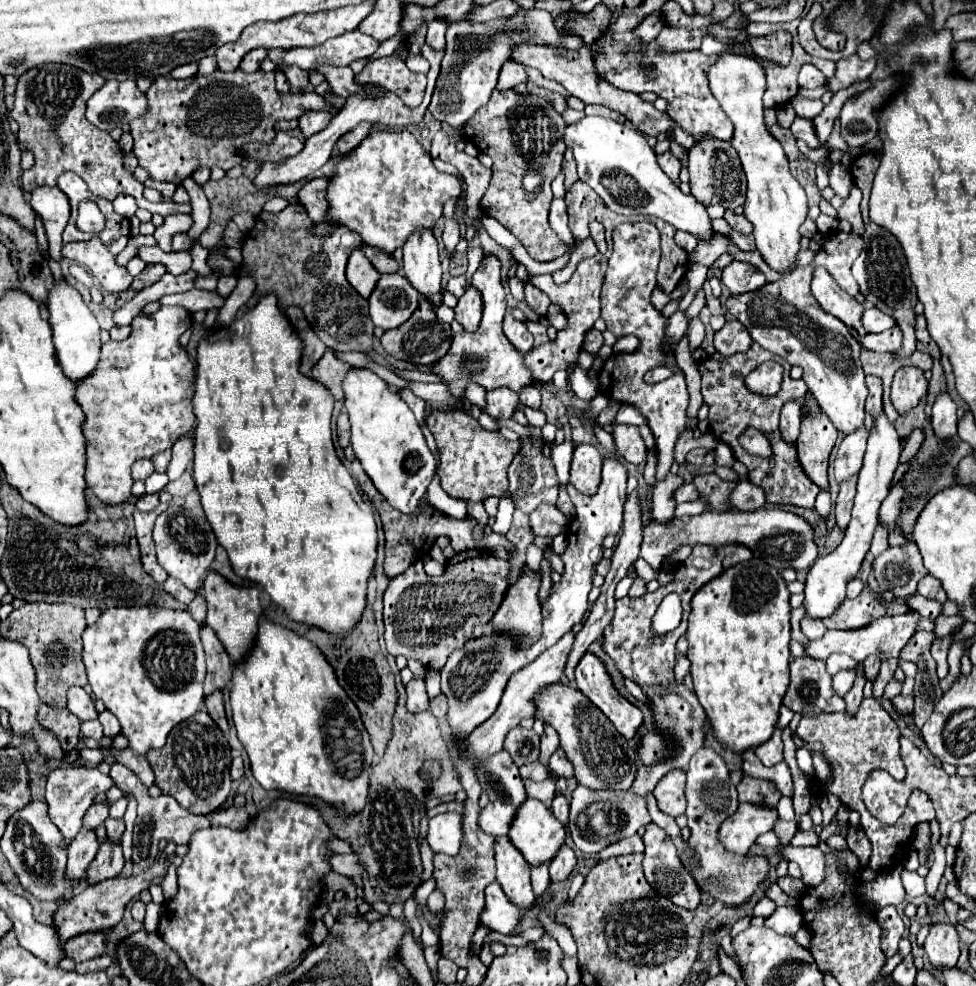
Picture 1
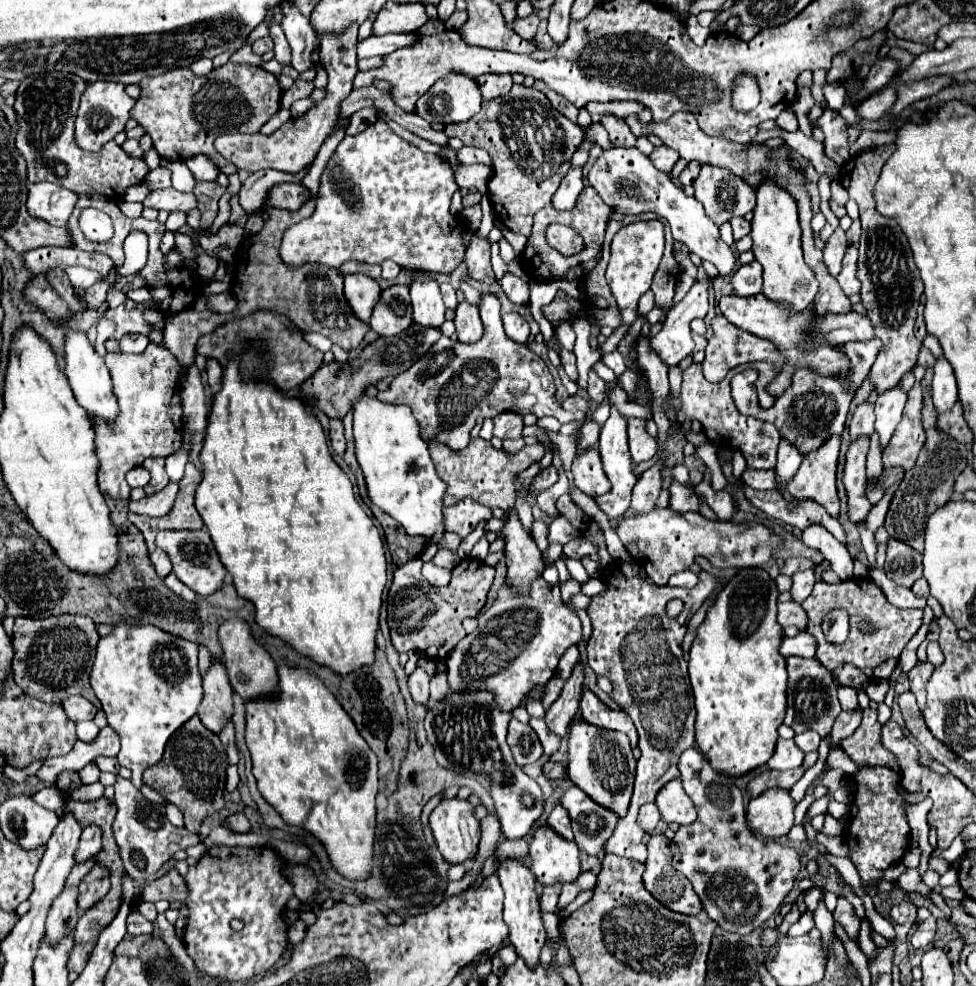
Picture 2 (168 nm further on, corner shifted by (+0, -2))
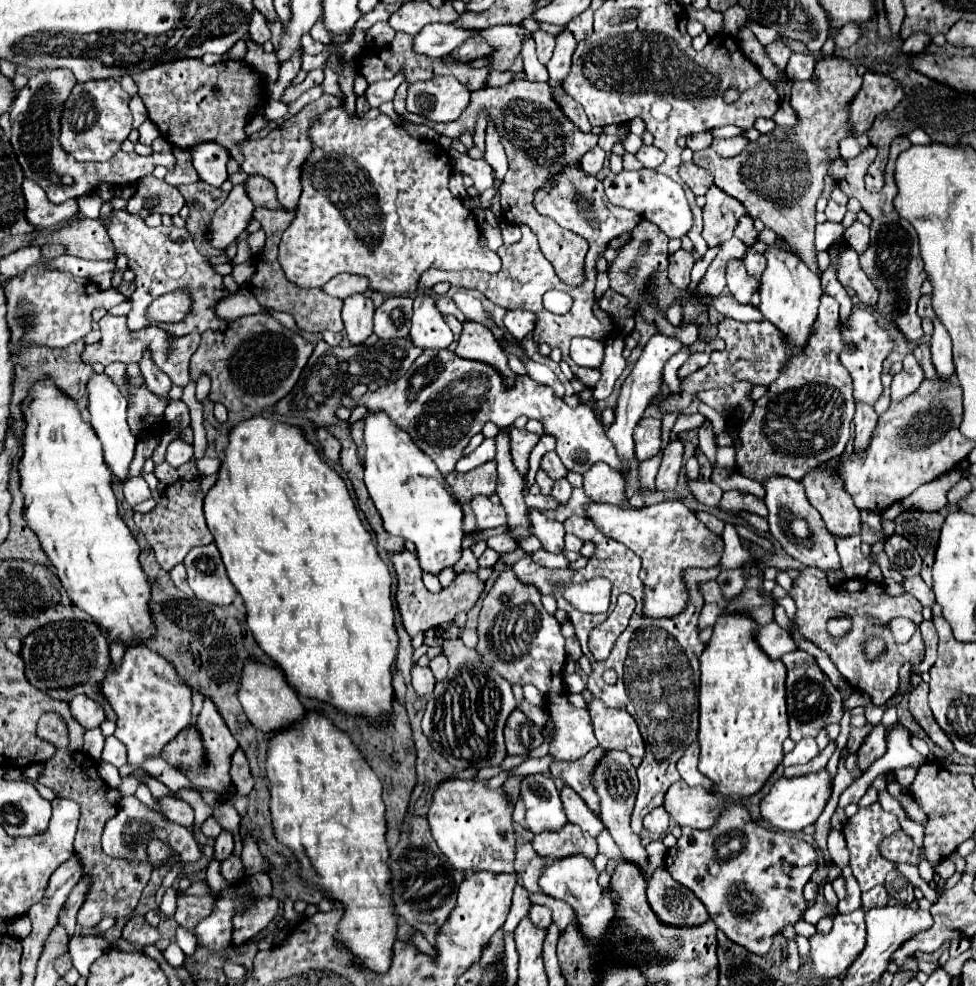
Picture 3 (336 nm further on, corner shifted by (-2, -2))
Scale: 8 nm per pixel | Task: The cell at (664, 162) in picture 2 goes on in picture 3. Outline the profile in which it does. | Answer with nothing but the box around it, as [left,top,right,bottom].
[635,146,665,168]

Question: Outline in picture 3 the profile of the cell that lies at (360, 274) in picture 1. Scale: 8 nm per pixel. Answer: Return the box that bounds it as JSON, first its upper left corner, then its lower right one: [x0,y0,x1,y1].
[343,294,373,346]

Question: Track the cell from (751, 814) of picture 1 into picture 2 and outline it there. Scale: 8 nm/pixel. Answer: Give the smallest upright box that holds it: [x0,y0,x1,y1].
[747,788,793,838]

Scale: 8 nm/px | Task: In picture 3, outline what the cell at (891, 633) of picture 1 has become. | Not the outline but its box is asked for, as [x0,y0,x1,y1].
[755,622,797,660]

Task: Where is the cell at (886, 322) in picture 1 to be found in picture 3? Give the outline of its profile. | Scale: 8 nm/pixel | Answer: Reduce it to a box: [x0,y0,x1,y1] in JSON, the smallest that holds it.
[657,318,799,412]

